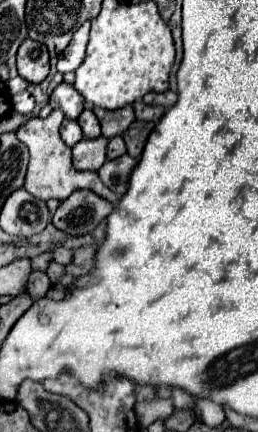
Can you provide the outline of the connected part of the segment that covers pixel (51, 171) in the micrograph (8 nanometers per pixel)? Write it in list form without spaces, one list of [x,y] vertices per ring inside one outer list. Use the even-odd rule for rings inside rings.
[[[52,110],[48,118],[30,118],[24,126],[18,128],[18,132],[16,132],[18,140],[24,142],[30,150],[30,164],[28,164],[24,188],[40,200],[50,200],[50,198],[66,200],[74,190],[86,188],[86,190],[92,190],[98,196],[106,198],[108,202],[116,204],[118,196],[102,184],[102,180],[98,178],[96,172],[80,172],[72,166],[72,150],[64,144],[59,134],[62,118],[64,118],[64,114],[60,110]]]

